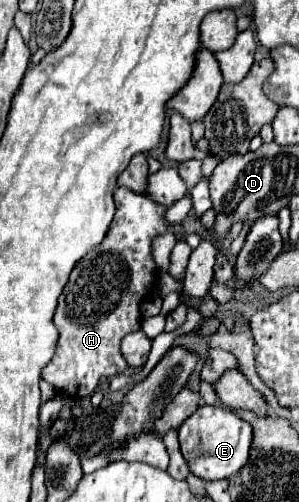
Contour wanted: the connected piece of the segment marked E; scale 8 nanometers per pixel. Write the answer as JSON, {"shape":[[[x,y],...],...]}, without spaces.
{"shape":[[[202,405],[180,425],[178,439],[180,451],[196,477],[204,481],[230,479],[236,477],[240,469],[248,463],[252,427],[224,405]]]}

